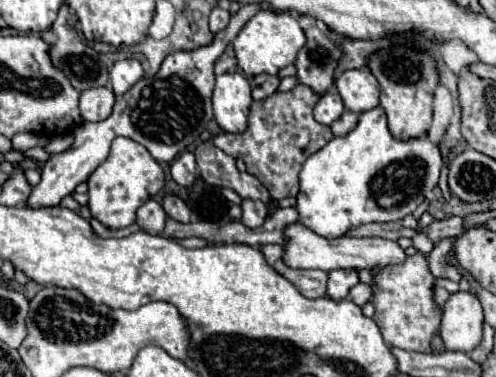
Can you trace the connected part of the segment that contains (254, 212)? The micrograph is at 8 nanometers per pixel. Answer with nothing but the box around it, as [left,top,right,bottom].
[242,200,268,228]

